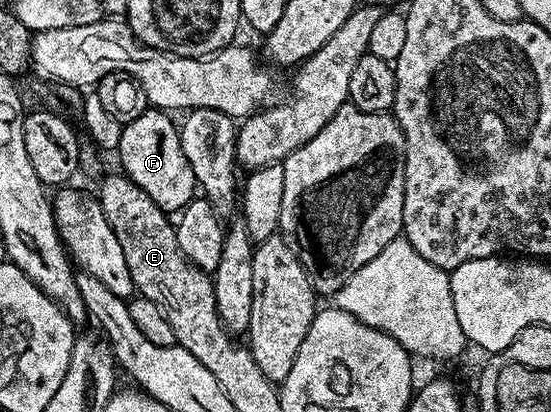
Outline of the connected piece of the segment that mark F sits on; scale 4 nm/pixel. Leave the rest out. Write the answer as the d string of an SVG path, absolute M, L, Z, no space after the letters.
M148 109L133 121L123 124L117 158L123 162L122 170L158 207L168 213L178 213L187 202L196 198L197 184L193 168L181 150L179 128L168 112Z

